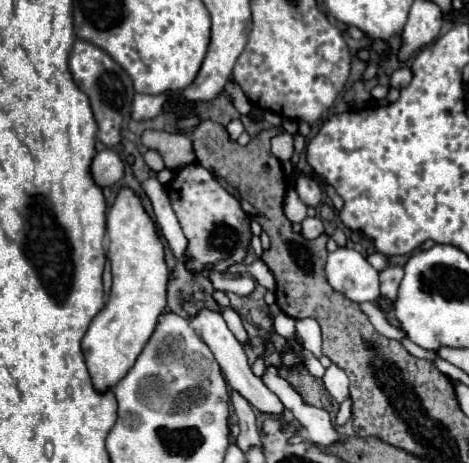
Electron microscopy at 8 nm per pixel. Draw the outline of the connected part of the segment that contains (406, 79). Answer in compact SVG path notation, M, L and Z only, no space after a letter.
M399 68L399 70L393 72L393 76L391 76L391 86L401 90L401 88L405 88L405 86L411 82L411 78L413 78L411 68Z

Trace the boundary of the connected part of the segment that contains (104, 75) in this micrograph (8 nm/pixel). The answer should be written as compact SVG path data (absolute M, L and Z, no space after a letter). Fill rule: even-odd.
M75 40L71 56L69 56L69 70L71 70L77 86L89 96L91 110L93 110L93 116L95 116L97 126L99 126L97 138L105 146L115 146L119 142L121 122L131 112L131 104L135 98L131 78L115 60L111 60L111 56L107 56L107 52L103 52L101 48L93 46L87 40Z

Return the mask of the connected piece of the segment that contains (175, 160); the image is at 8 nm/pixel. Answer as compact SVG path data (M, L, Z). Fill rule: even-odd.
M147 130L147 132L143 132L141 140L147 148L159 150L163 154L165 166L171 168L171 170L181 170L181 168L195 162L195 154L191 152L189 136Z

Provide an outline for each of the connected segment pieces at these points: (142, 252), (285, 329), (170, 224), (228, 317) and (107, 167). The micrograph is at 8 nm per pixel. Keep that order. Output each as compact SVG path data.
M121 188L107 212L109 262L113 272L113 288L107 306L93 318L83 336L83 354L99 392L113 388L135 364L139 352L155 332L159 316L167 308L169 268L165 262L163 242L157 234L155 220L143 208L141 198L131 188Z
M280 312L274 318L274 328L280 336L293 340L295 335L295 319L287 316L284 312Z
M145 188L151 204L153 204L153 210L155 210L155 218L157 218L157 224L161 228L161 234L165 236L165 240L169 242L173 254L181 260L185 260L185 246L187 246L187 238L183 236L181 232L181 226L177 222L177 216L171 208L171 202L169 202L169 196L165 192L165 188Z
M217 290L217 292L213 294L213 298L221 304L221 314L223 314L223 318L225 318L225 322L227 322L229 330L235 334L235 338L237 338L241 344L247 342L247 334L245 334L245 330L243 330L243 326L241 326L241 318L239 318L239 314L229 306L227 296Z
M105 148L105 150L97 152L97 156L91 164L91 172L93 172L95 182L105 188L105 186L119 182L125 176L125 162L115 150Z

